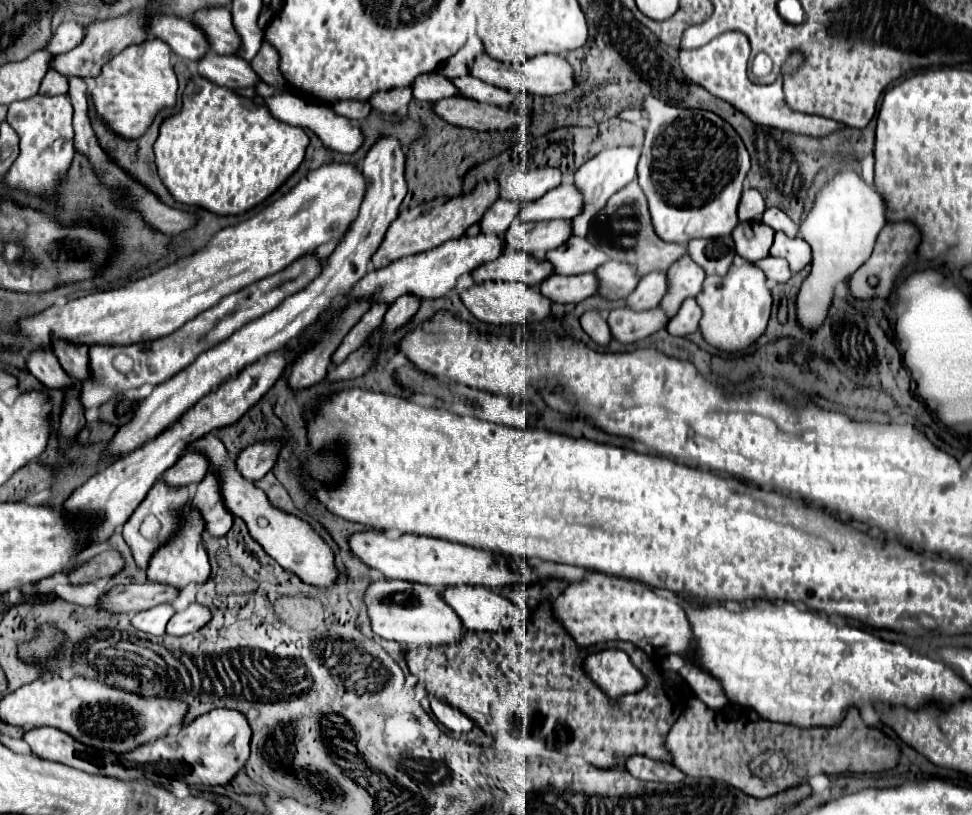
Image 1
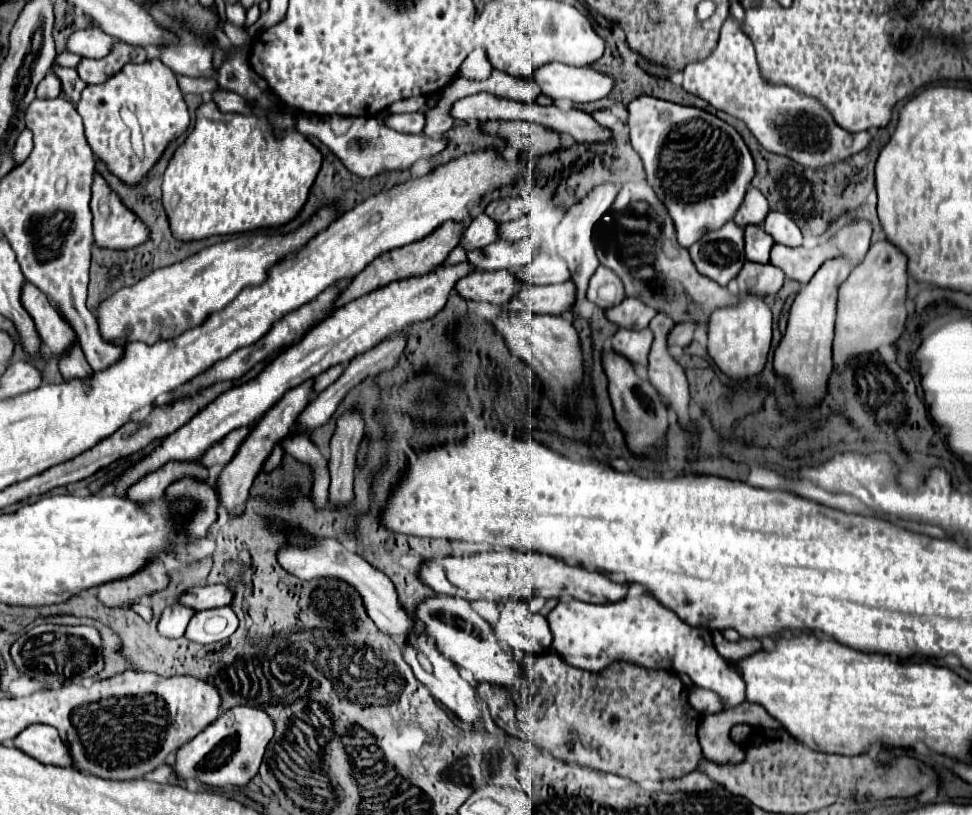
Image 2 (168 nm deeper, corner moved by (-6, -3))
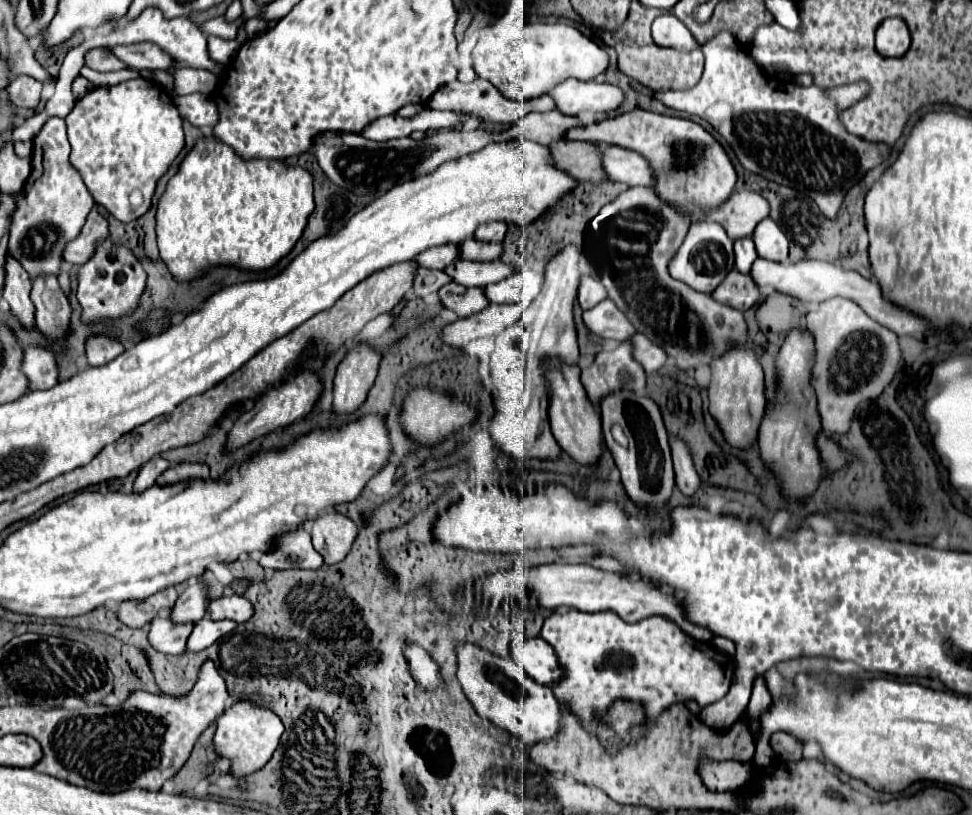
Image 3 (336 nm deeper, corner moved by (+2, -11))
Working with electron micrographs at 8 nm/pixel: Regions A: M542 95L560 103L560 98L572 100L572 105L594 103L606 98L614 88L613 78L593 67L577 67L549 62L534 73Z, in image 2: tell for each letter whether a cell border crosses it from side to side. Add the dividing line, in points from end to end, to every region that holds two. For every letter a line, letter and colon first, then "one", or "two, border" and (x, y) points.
A: one

